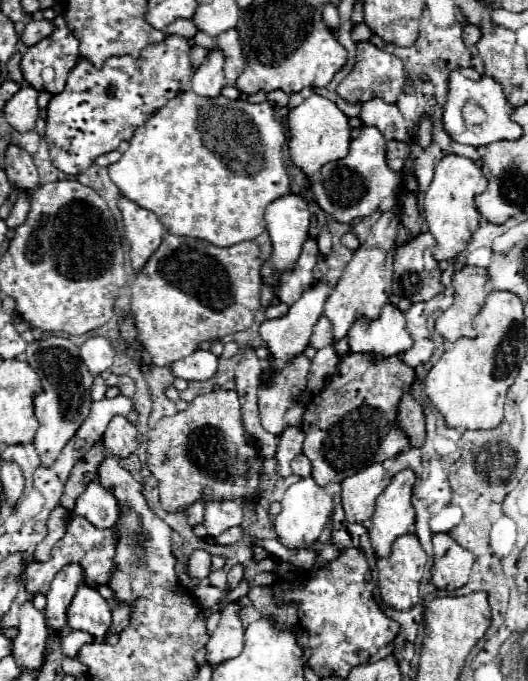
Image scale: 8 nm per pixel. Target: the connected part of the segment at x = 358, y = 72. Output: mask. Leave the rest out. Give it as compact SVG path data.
M359 42L355 68L341 80L341 84L337 86L337 94L347 102L365 102L371 98L381 98L381 100L387 100L389 104L395 104L399 94L403 92L405 80L407 80L407 74L403 70L403 62L397 56L387 54L385 50L379 50L371 42Z

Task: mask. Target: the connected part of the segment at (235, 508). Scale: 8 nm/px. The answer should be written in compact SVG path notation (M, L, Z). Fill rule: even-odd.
M227 500L227 502L205 502L205 522L207 536L215 538L227 528L239 526L243 520L243 502Z

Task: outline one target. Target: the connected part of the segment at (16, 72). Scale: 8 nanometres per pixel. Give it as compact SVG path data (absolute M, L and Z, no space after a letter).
M15 52L15 54L11 56L9 64L7 64L7 70L9 70L9 76L11 76L11 80L13 80L15 84L23 86L23 84L25 84L25 78L23 78L23 74L21 74L19 62L21 62L21 54L19 54L19 52Z

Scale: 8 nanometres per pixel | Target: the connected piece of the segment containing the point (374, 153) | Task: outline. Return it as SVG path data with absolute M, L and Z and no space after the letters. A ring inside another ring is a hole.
M363 126L359 138L351 140L349 154L343 160L329 162L321 168L319 180L313 180L313 196L321 210L341 224L353 224L355 220L367 218L379 210L381 200L393 196L401 184L401 174L393 172L385 162L385 144L383 134L373 126Z

